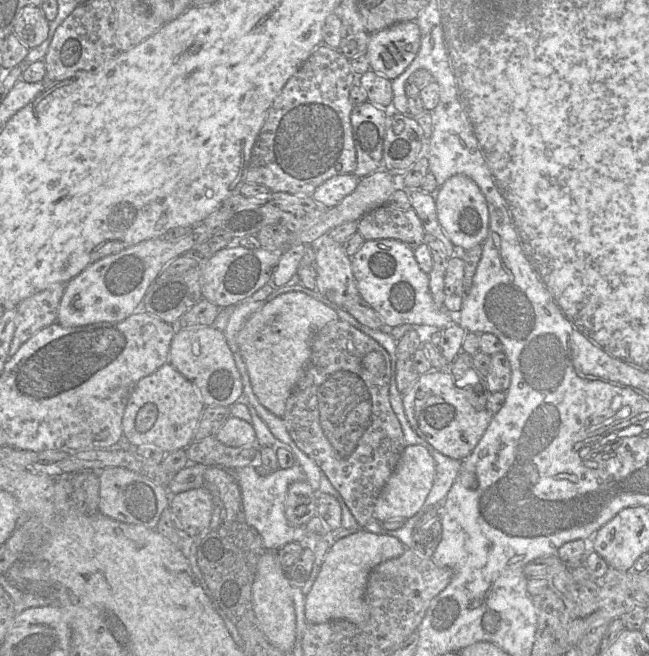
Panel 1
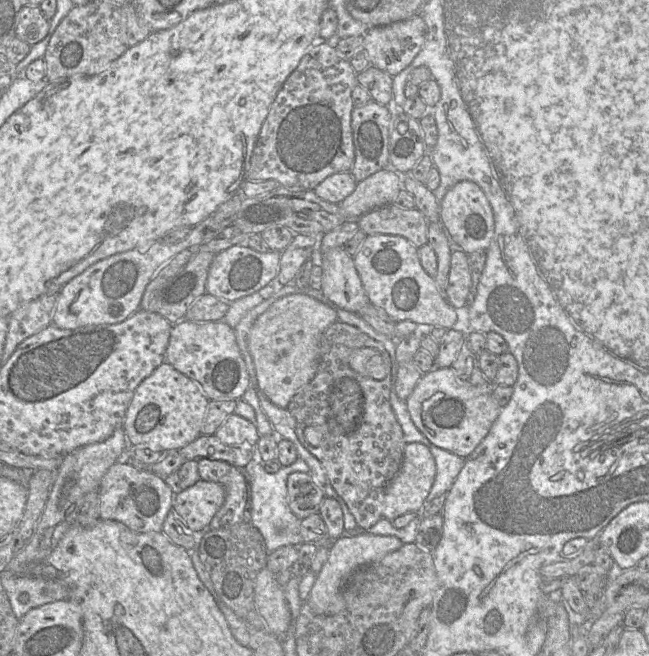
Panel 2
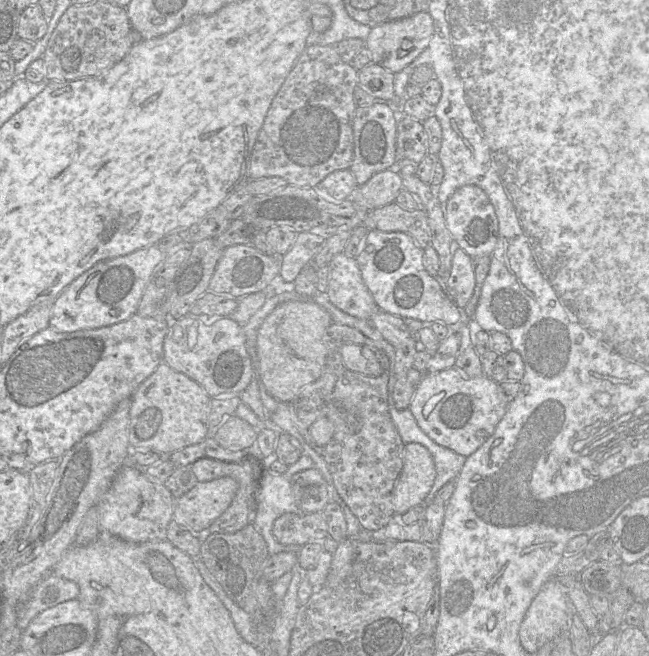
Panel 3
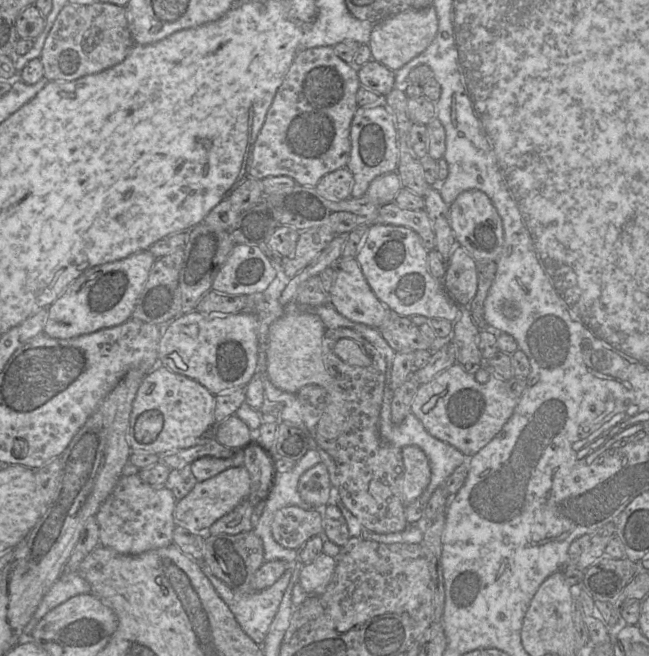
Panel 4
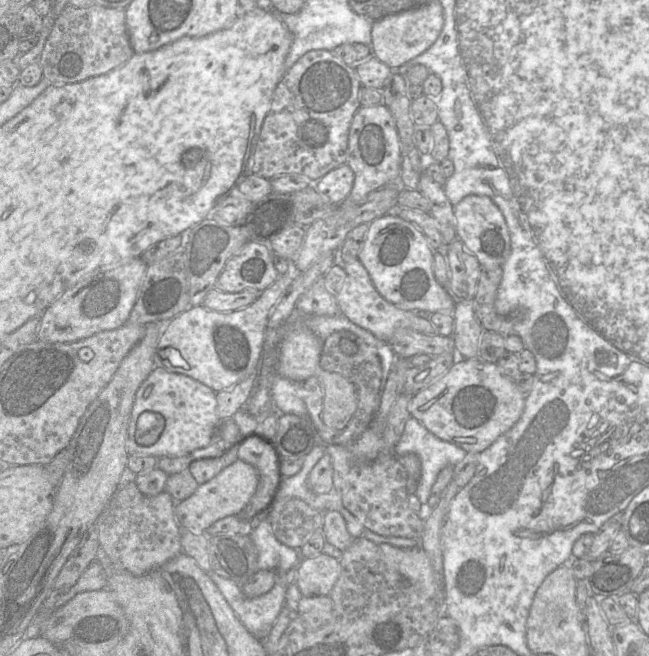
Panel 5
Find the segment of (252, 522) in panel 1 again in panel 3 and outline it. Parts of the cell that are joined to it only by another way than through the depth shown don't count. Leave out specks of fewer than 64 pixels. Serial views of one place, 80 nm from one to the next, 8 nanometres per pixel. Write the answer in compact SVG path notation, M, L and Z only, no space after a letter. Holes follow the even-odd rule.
M306 454L301 455L301 457L292 465L290 465L287 471L280 475L273 475L270 470L262 469L261 464L257 465L258 472L256 473L259 479L259 484L257 487L257 502L256 502L256 518L253 523L255 530L261 534L263 537L269 555L273 555L279 552L299 552L302 546L298 545L284 545L276 541L272 534L272 527L274 521L284 513L295 513L298 515L305 514L300 508L297 507L294 499L294 494L291 487L291 478L294 474L312 469L315 467L312 459Z

